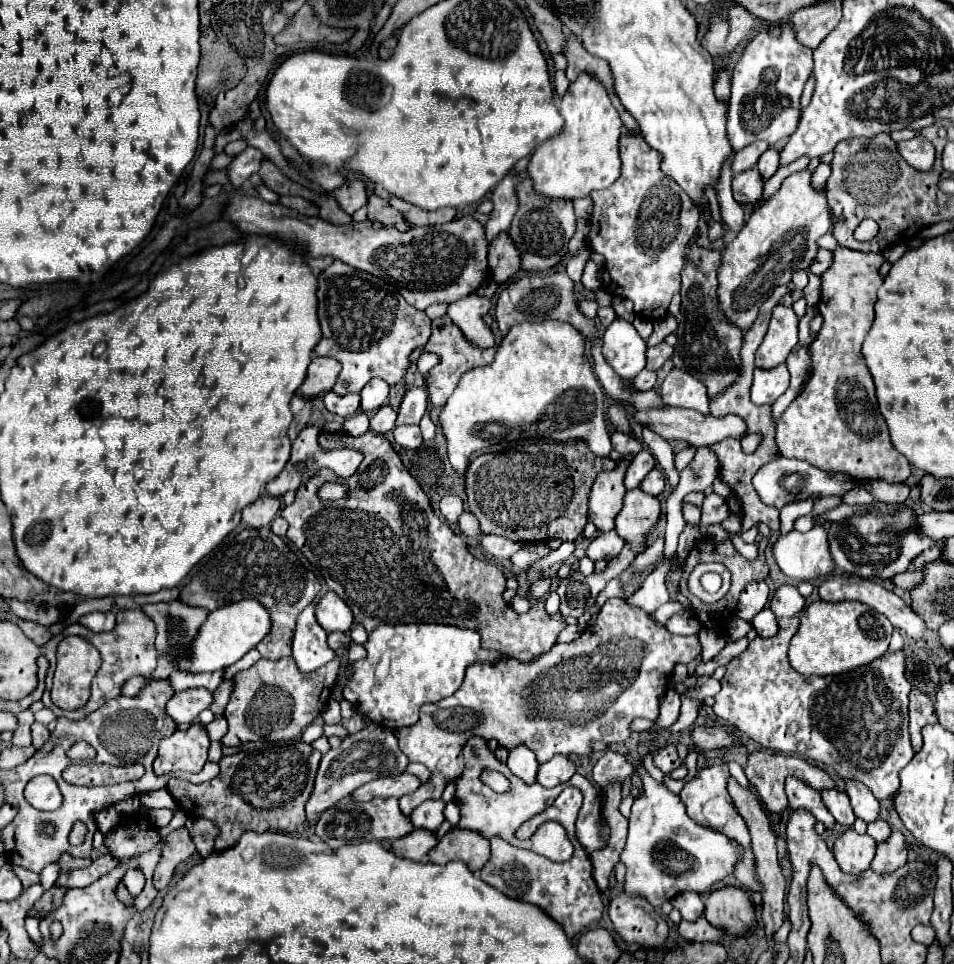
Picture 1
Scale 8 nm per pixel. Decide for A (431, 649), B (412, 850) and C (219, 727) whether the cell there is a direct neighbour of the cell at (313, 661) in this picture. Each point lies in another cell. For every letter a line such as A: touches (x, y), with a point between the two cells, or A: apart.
A: apart
B: apart
C: apart

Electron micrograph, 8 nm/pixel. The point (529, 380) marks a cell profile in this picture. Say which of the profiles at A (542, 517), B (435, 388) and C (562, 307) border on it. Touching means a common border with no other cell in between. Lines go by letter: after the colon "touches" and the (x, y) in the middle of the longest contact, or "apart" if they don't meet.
A: touches (574, 440)
B: touches (466, 371)
C: touches (547, 320)

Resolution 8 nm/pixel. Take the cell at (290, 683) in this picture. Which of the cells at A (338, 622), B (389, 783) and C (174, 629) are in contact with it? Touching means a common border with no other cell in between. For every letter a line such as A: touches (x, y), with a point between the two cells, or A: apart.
A: apart
B: apart
C: apart

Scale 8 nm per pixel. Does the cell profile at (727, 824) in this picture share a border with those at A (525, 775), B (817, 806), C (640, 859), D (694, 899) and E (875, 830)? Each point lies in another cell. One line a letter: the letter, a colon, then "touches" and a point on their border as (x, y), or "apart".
A: apart
B: apart
C: touches (702, 824)
D: apart
E: apart

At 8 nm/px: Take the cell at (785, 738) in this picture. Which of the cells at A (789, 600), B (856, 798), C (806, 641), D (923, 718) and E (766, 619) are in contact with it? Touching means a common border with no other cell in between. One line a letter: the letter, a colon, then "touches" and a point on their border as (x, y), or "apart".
A: touches (788, 617)
B: touches (865, 785)
C: touches (818, 675)
D: touches (909, 721)
E: touches (775, 634)

